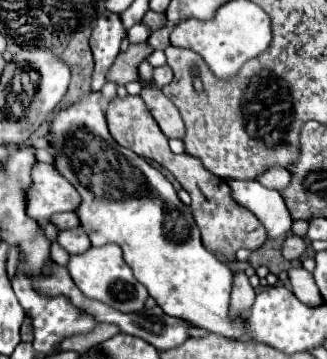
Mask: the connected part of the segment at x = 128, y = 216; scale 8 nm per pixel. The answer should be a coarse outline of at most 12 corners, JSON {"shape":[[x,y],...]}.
{"shape":[[101,93],[49,125],[91,245],[117,243],[167,315],[241,339],[231,269],[111,137]]}

